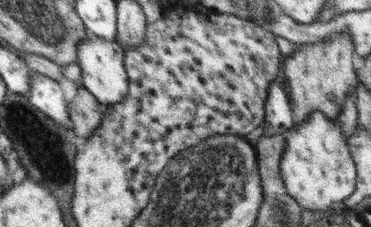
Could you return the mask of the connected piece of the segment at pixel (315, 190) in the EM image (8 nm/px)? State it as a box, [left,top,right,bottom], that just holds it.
[280,113,355,211]

